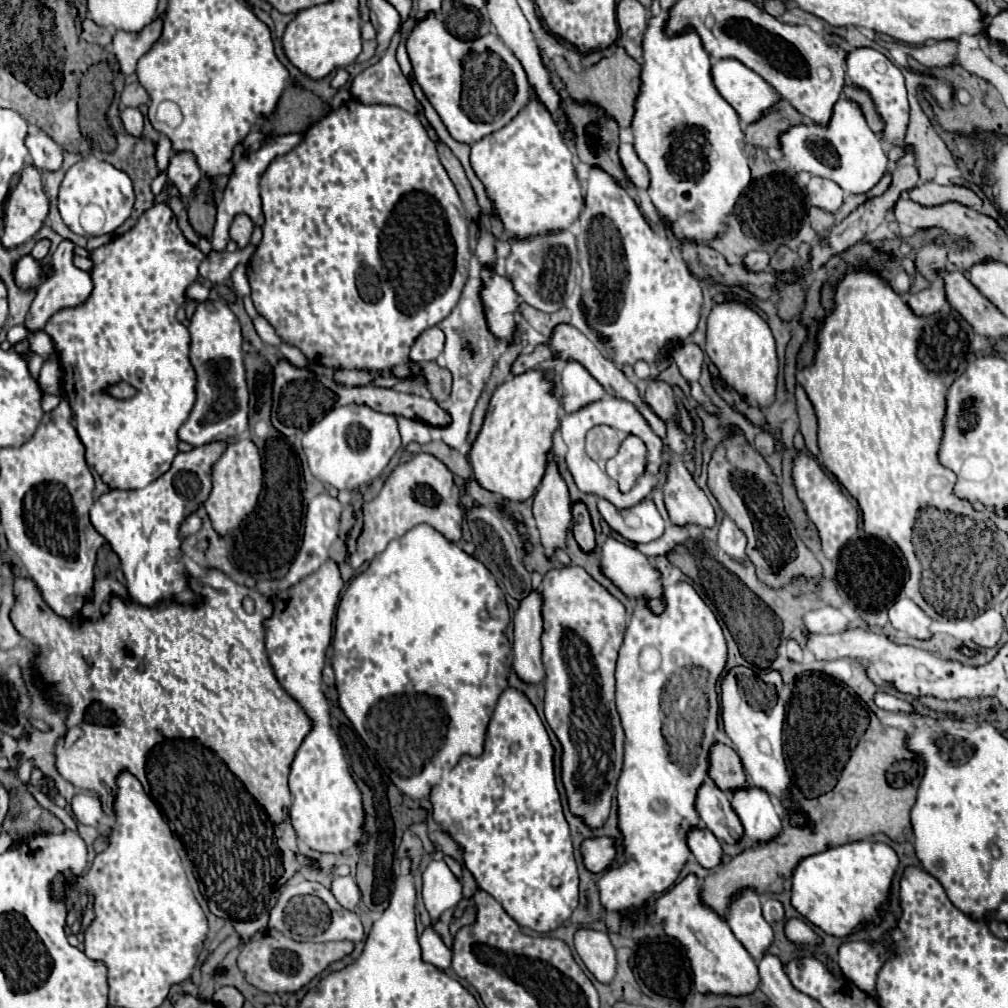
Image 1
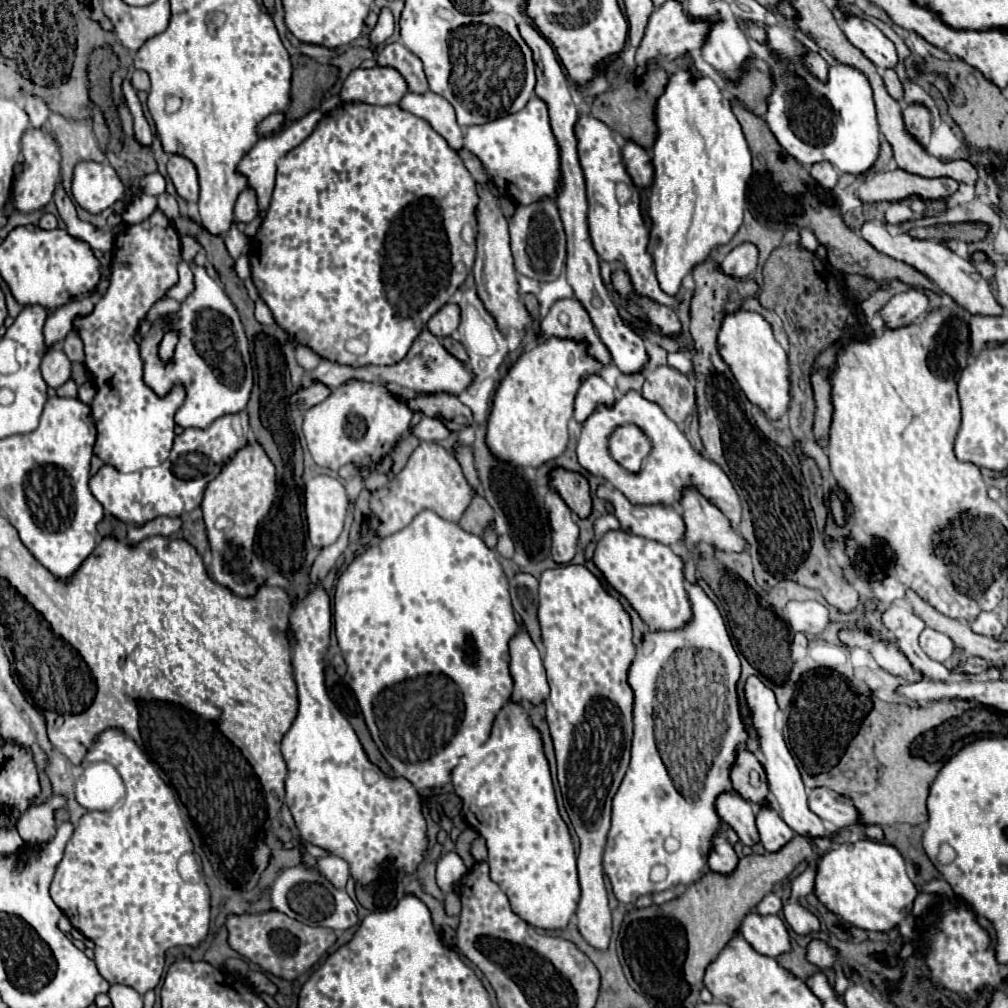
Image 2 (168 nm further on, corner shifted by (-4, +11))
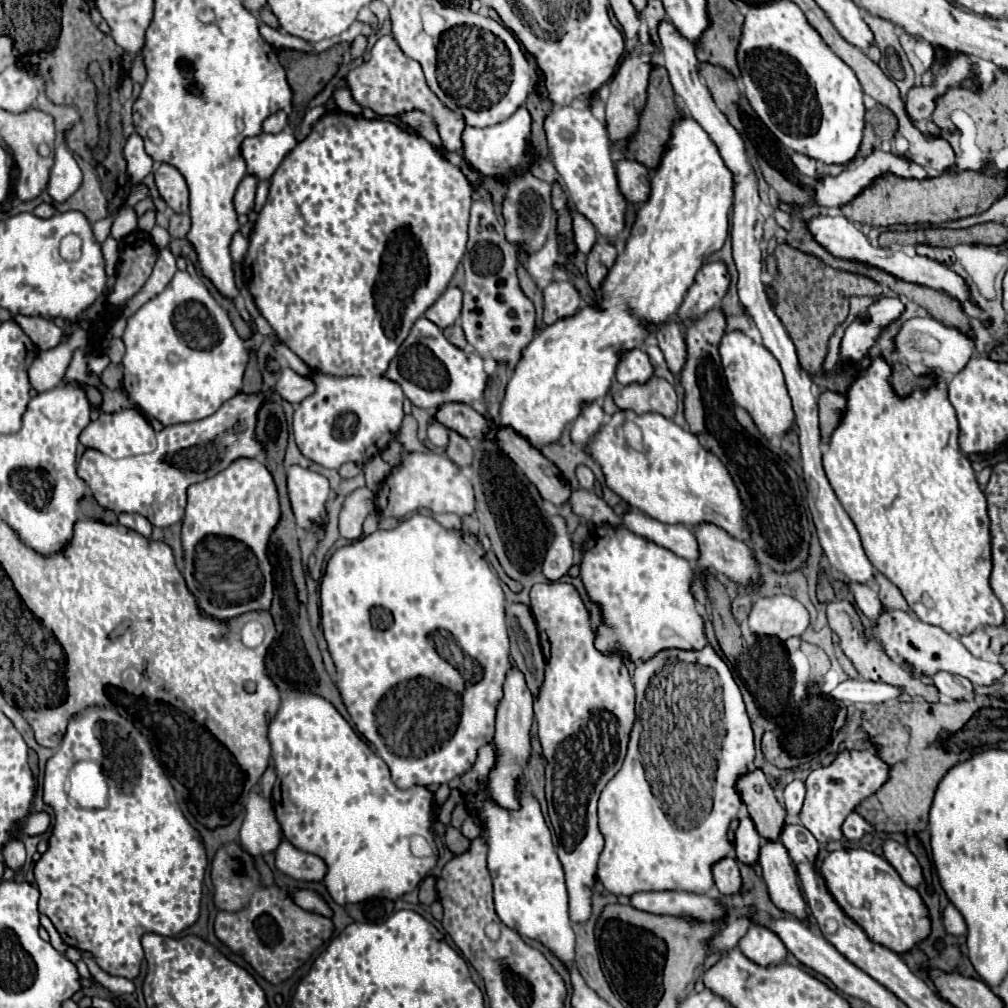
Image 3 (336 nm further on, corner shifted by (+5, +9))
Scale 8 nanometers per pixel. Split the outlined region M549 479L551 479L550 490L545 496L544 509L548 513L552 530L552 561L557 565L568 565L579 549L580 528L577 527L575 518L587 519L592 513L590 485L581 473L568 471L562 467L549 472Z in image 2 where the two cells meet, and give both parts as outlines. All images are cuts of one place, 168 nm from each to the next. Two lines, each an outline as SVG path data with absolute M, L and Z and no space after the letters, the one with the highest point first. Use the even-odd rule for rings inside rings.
M562 467L549 472L550 490L555 490L575 517L587 519L592 513L592 495L585 476Z
M555 490L547 492L544 509L552 530L552 561L557 565L571 564L579 549L580 528L577 527L576 517Z

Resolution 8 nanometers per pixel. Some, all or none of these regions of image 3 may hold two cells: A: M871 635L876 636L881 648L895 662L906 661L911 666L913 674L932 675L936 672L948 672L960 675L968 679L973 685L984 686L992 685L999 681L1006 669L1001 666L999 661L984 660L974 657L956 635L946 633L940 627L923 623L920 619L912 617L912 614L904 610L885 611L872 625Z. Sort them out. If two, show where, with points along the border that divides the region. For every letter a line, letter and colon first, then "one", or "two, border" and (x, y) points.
A: one

